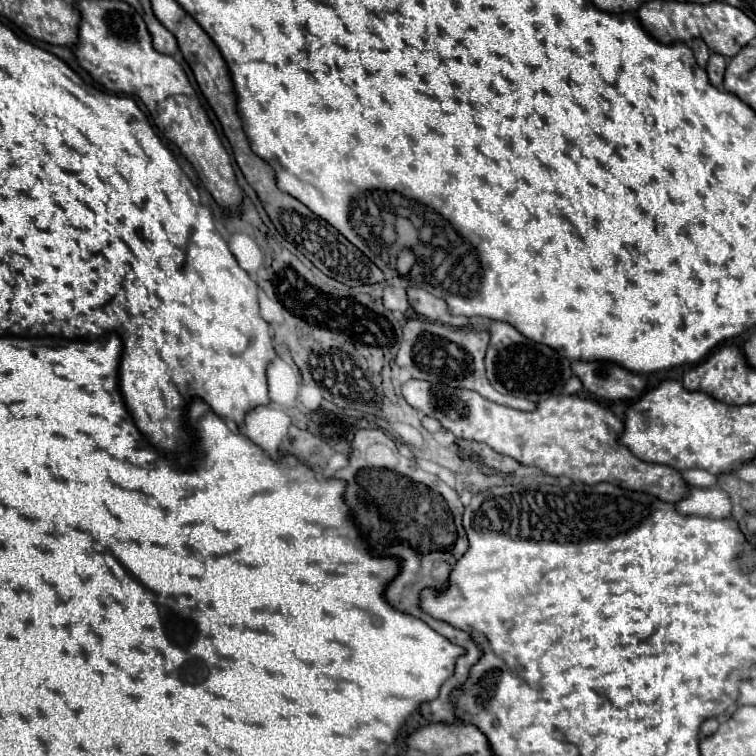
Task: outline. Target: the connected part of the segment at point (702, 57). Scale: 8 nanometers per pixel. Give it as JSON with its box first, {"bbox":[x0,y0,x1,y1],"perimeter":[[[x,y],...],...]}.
{"bbox":[689,39,709,67],"perimeter":[[[693,39],[693,41],[689,43],[689,47],[693,49],[697,63],[699,63],[701,67],[705,67],[707,61],[709,61],[709,49],[707,49],[707,45],[703,43],[703,39]]]}

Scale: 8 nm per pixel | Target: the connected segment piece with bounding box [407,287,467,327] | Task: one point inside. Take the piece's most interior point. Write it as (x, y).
(421, 302)

